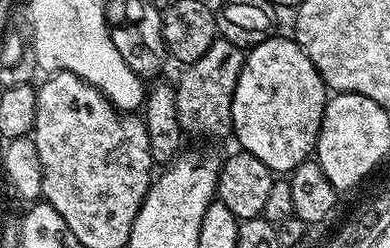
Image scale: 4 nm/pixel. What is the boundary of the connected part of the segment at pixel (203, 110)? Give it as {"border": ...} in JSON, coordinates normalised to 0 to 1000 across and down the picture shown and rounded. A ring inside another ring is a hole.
{"border":[[[556,149],[526,230],[477,258],[467,274],[469,306],[449,351],[454,407],[454,488],[464,496],[472,548],[503,544],[510,569],[551,569],[595,540],[597,375],[608,359],[608,310],[618,310],[626,194],[597,181],[587,161]]]}

